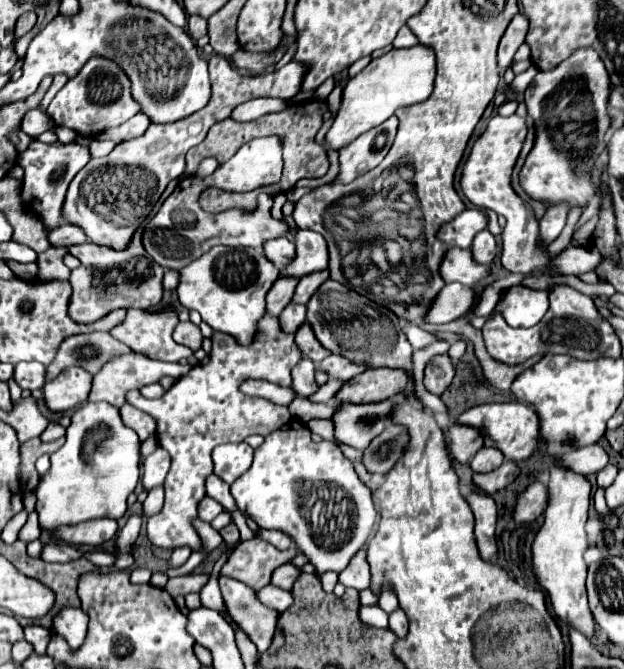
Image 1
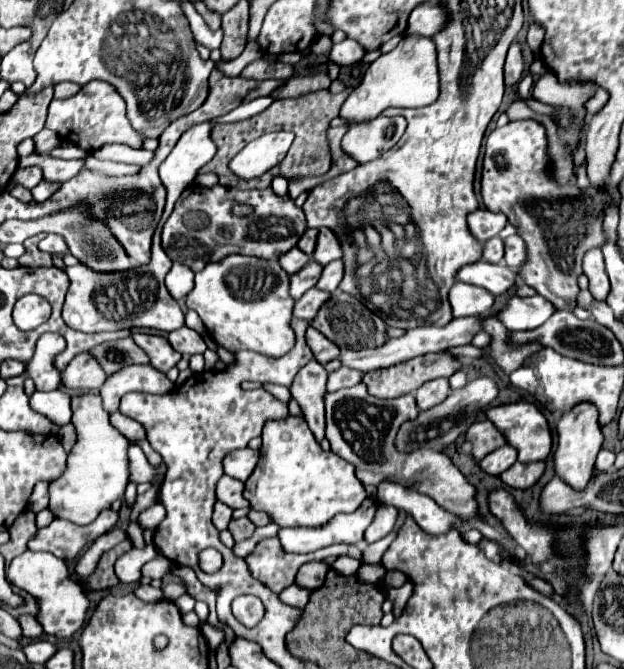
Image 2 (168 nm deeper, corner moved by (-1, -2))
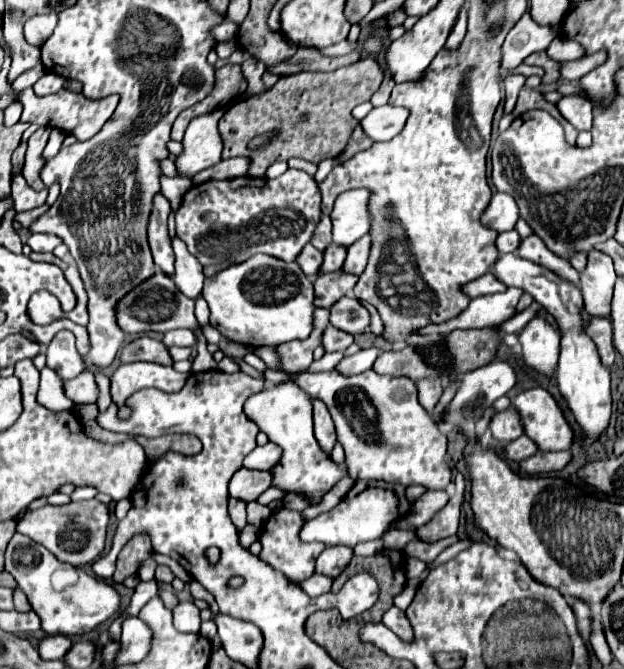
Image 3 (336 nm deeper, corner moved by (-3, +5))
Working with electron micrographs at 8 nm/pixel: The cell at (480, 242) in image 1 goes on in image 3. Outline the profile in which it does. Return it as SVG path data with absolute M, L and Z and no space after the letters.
M511 230L511 232L503 232L503 234L499 234L499 238L497 238L497 250L501 252L501 254L505 254L505 252L515 252L517 250L517 246L519 246L519 234L515 232L515 230Z

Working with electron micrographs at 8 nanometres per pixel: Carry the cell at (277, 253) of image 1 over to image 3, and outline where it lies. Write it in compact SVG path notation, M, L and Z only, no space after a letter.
M307 244L307 246L299 252L299 256L297 256L295 262L301 266L301 270L303 270L307 276L315 276L315 272L319 270L321 260L323 260L321 252L319 252L317 248L313 248L311 244Z

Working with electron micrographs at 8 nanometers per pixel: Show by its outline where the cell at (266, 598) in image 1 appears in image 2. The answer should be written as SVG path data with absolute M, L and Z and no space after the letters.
M291 585L291 587L287 587L287 589L285 589L285 591L283 591L279 597L281 597L281 601L283 601L283 603L287 603L287 605L303 609L303 607L307 605L309 597L311 597L311 589Z

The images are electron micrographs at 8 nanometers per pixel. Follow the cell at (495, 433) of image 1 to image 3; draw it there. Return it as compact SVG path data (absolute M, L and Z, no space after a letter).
M537 386L525 390L515 396L511 404L521 416L525 434L537 444L539 450L567 450L571 446L573 430L545 388Z

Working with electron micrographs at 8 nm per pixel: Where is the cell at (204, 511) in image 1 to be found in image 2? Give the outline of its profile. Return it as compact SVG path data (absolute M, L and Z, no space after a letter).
M217 501L215 503L215 511L213 511L213 523L217 529L227 529L229 527L229 521L231 521L231 515L233 515L233 509L227 507L225 503Z

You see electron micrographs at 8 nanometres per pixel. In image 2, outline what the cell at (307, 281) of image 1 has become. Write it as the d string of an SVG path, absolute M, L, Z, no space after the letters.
M337 259L337 261L325 265L325 269L323 269L323 273L321 273L321 279L319 279L317 287L323 289L323 291L333 293L333 291L339 287L341 279L343 279L343 263L341 263L341 259Z

